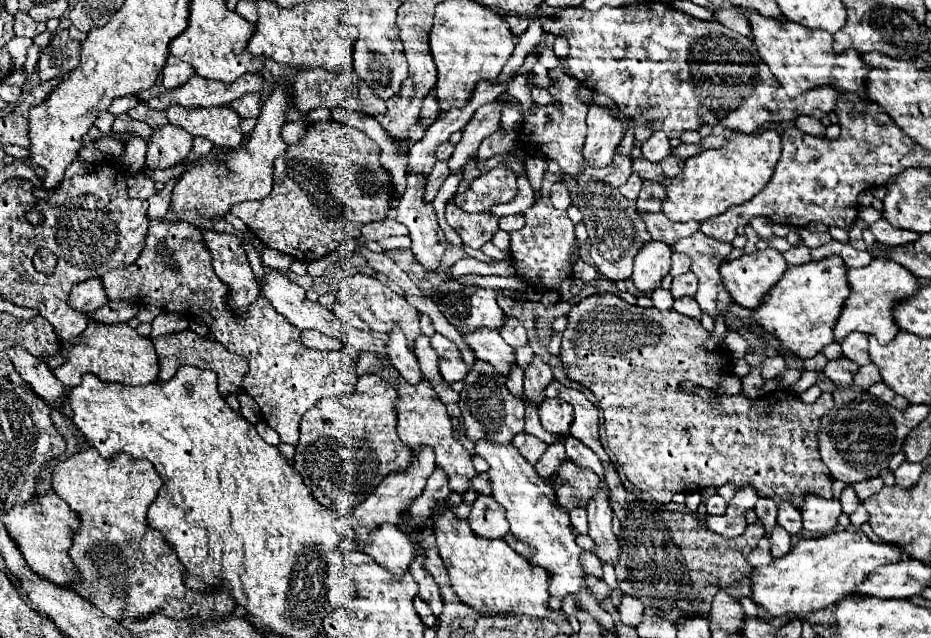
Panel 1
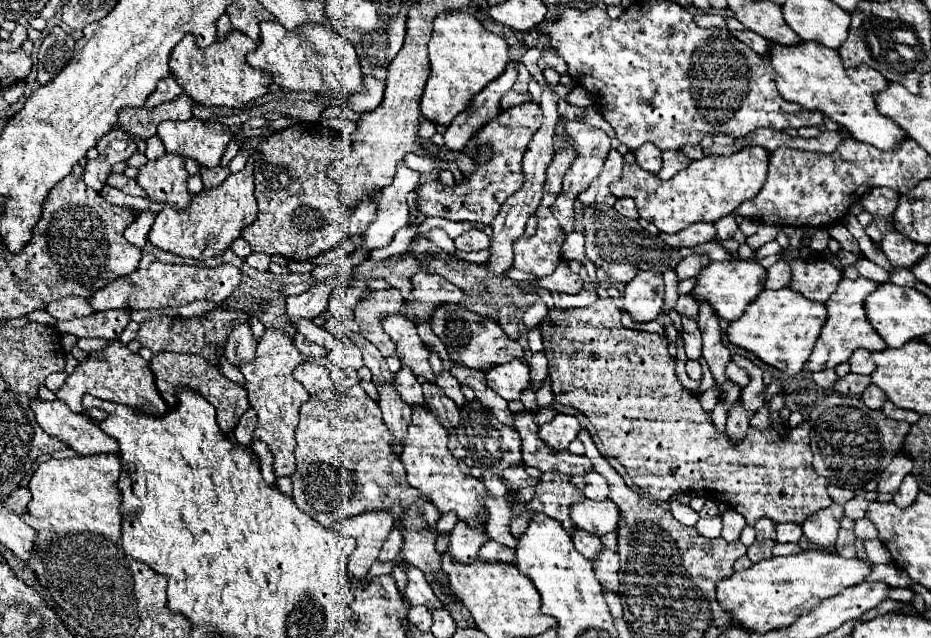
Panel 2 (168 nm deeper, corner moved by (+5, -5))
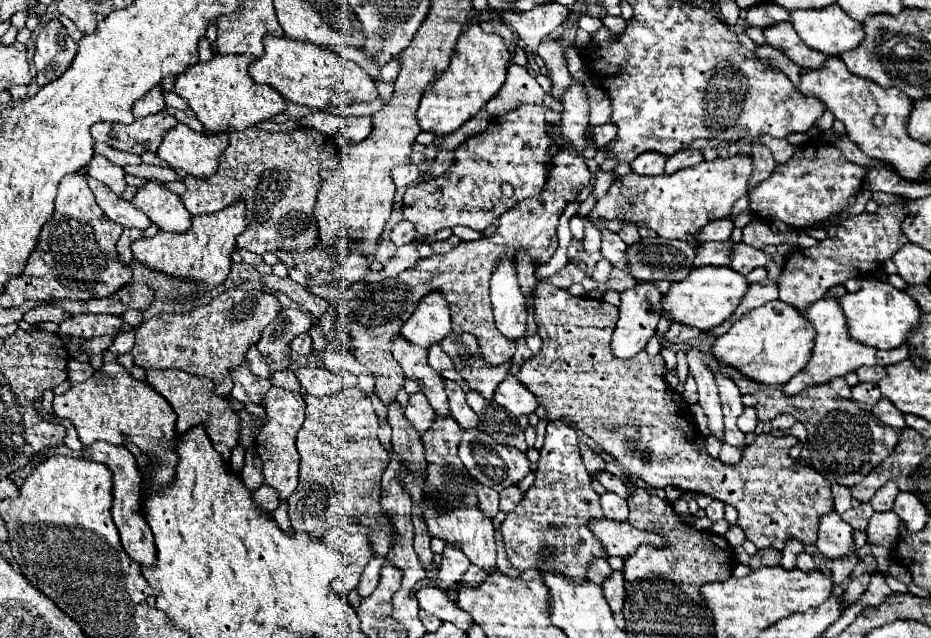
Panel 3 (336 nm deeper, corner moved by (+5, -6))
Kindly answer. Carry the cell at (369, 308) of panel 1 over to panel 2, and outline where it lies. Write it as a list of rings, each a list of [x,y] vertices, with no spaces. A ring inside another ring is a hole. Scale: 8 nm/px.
[[[389,315],[387,319],[381,321],[381,325],[397,345],[401,365],[409,367],[415,375],[421,375],[427,381],[433,381],[433,371],[429,367],[429,353],[423,347],[421,337],[417,335],[415,323],[407,323],[403,315]]]

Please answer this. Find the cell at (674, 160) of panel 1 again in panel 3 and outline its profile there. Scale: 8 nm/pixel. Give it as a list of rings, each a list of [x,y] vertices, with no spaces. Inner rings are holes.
[[[683,150],[683,152],[677,152],[677,154],[673,154],[673,156],[667,158],[665,172],[667,174],[675,174],[677,170],[695,166],[699,162],[703,162],[703,152],[701,150]]]

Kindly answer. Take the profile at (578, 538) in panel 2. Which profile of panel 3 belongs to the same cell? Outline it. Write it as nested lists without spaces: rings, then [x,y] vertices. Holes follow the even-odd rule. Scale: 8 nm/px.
[[[595,558],[593,562],[591,562],[591,566],[589,566],[589,570],[587,570],[587,580],[591,580],[591,582],[595,582],[597,586],[601,586],[603,584],[603,580],[607,578],[607,576],[611,576],[611,566],[609,566],[609,562],[605,560],[605,558]]]

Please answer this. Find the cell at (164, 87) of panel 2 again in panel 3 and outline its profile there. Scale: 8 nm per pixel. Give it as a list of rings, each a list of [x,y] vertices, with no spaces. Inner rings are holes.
[[[155,86],[151,92],[147,92],[141,100],[137,100],[133,104],[133,116],[135,118],[143,118],[149,114],[157,114],[165,108],[165,100],[163,100],[163,90],[159,86]]]

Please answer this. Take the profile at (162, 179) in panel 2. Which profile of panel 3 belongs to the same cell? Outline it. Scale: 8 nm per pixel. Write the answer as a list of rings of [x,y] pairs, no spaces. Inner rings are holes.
[[[147,182],[143,188],[137,190],[131,204],[147,214],[147,218],[161,230],[161,232],[177,232],[183,234],[191,228],[191,214],[183,208],[183,202],[177,194],[169,192],[159,182]]]

